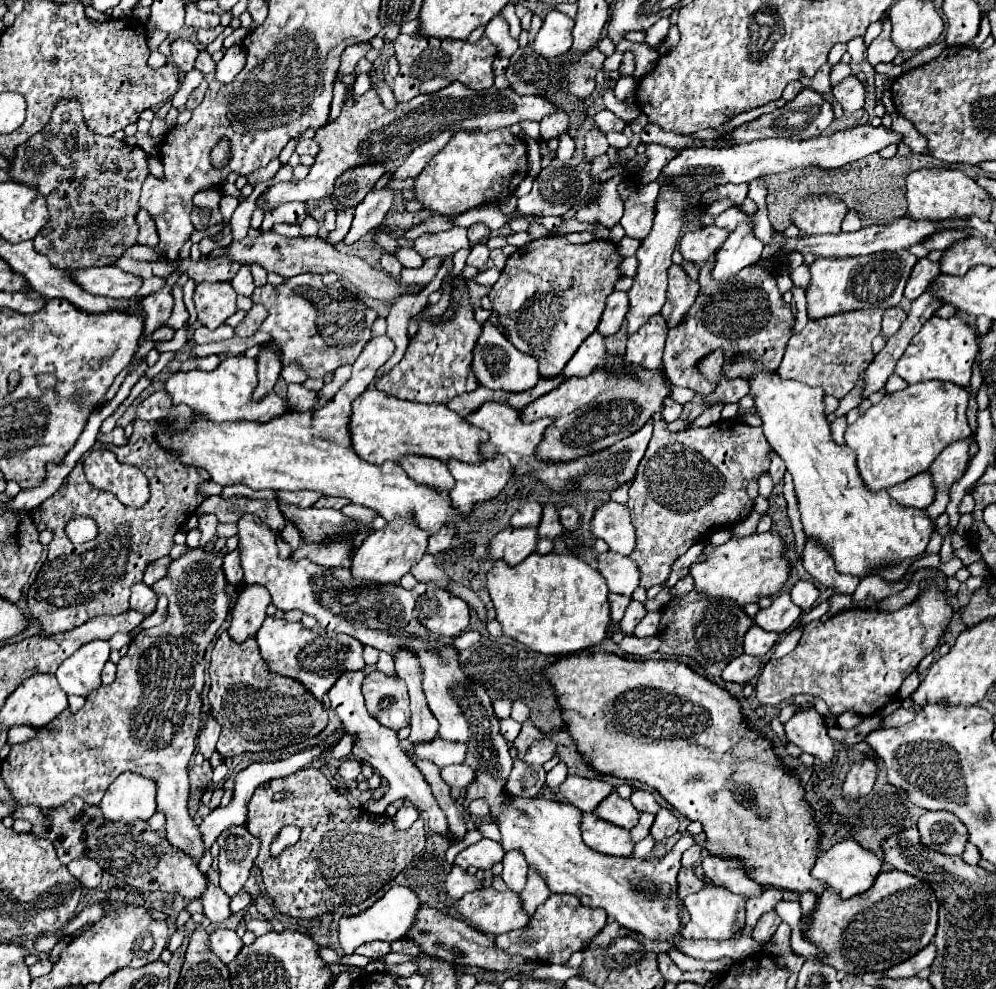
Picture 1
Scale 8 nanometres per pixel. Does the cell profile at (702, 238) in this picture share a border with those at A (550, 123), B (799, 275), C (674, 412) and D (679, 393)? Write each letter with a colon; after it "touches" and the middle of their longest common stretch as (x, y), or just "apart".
A: apart
B: apart
C: apart
D: apart

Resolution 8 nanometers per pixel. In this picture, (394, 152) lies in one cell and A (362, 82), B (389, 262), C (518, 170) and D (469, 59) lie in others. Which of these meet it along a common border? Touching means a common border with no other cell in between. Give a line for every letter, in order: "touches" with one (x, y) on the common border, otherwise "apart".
A: touches (360, 94)
B: apart
C: touches (485, 131)
D: touches (445, 87)

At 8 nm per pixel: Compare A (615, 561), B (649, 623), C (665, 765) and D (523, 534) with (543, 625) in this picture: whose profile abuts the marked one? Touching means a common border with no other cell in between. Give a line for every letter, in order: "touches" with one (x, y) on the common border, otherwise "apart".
A: touches (603, 578)
B: apart
C: touches (573, 654)
D: touches (512, 565)

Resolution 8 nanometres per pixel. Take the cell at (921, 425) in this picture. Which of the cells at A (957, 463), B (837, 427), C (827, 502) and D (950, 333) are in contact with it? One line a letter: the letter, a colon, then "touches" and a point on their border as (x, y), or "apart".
A: touches (947, 447)
B: touches (844, 434)
C: touches (859, 473)
D: touches (941, 380)

